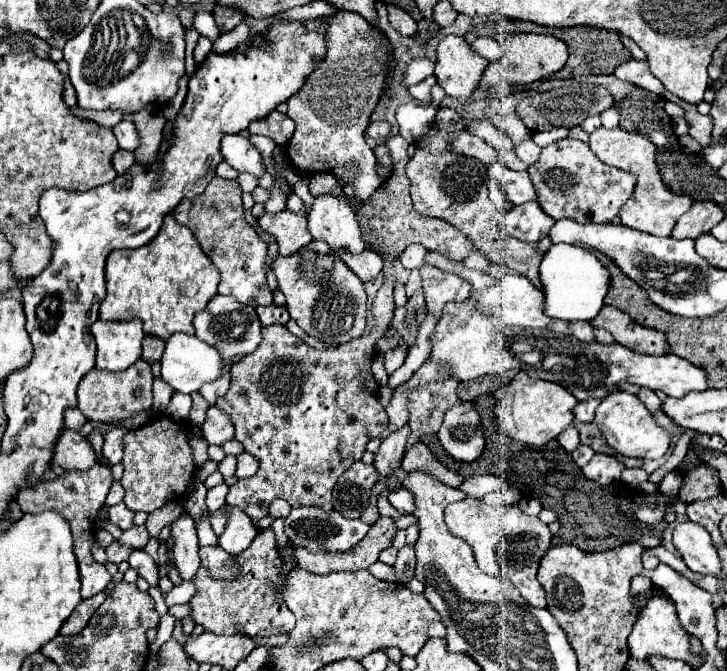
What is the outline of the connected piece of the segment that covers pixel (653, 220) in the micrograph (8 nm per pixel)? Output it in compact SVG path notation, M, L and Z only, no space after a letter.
M599 127L595 133L591 133L589 147L603 163L625 165L625 169L635 173L637 179L639 179L639 185L637 185L635 193L619 209L621 225L627 225L631 229L651 233L651 235L657 235L657 237L669 237L677 219L693 205L695 199L689 193L677 195L677 193L669 191L669 187L663 183L659 167L657 167L657 147L655 147L655 143L647 135L641 135L641 133L629 133L629 131L623 131L623 129Z

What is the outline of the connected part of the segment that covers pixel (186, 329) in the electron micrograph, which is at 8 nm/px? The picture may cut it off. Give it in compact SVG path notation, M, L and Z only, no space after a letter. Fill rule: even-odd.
M173 215L165 217L165 223L157 237L139 249L120 249L111 252L105 267L107 297L101 303L99 319L103 321L129 321L139 319L145 335L167 341L173 333L195 333L193 317L207 307L217 295L219 269L199 247L195 235L177 223Z

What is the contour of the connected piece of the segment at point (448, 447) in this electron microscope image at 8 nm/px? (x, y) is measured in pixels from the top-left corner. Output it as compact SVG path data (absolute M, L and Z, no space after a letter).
M471 403L453 405L445 413L445 421L437 435L445 451L459 461L475 461L485 447L485 437L479 429L479 415Z

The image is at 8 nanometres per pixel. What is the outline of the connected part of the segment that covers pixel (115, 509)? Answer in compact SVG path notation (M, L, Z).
M117 503L117 505L109 507L109 521L125 531L133 525L133 511L127 511L125 503Z

